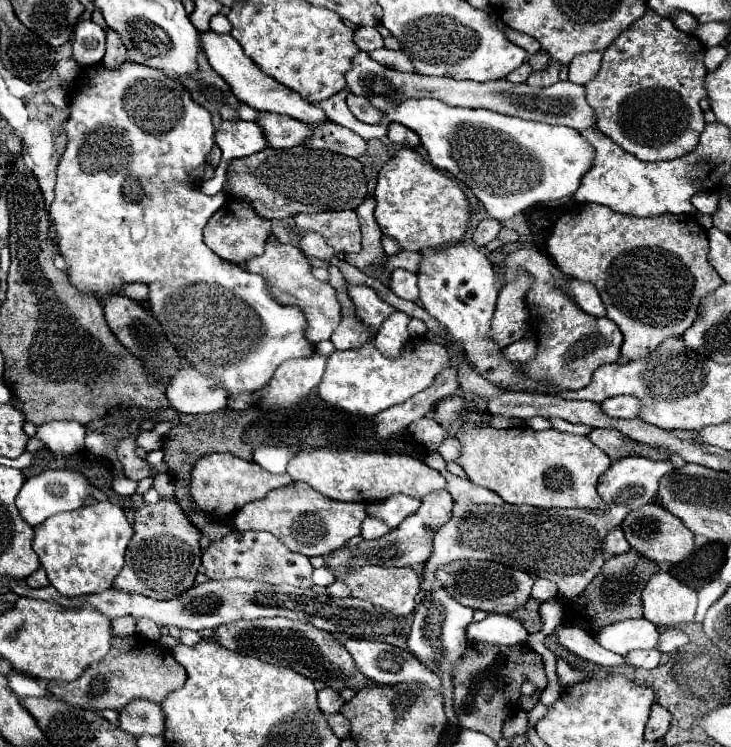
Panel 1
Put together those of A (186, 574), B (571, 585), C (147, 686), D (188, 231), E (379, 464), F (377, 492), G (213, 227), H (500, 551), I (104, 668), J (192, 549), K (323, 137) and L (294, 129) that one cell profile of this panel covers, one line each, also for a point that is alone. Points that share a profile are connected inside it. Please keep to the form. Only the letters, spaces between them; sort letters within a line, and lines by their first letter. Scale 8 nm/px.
A J
B H
C I
D
E F
G
K
L

